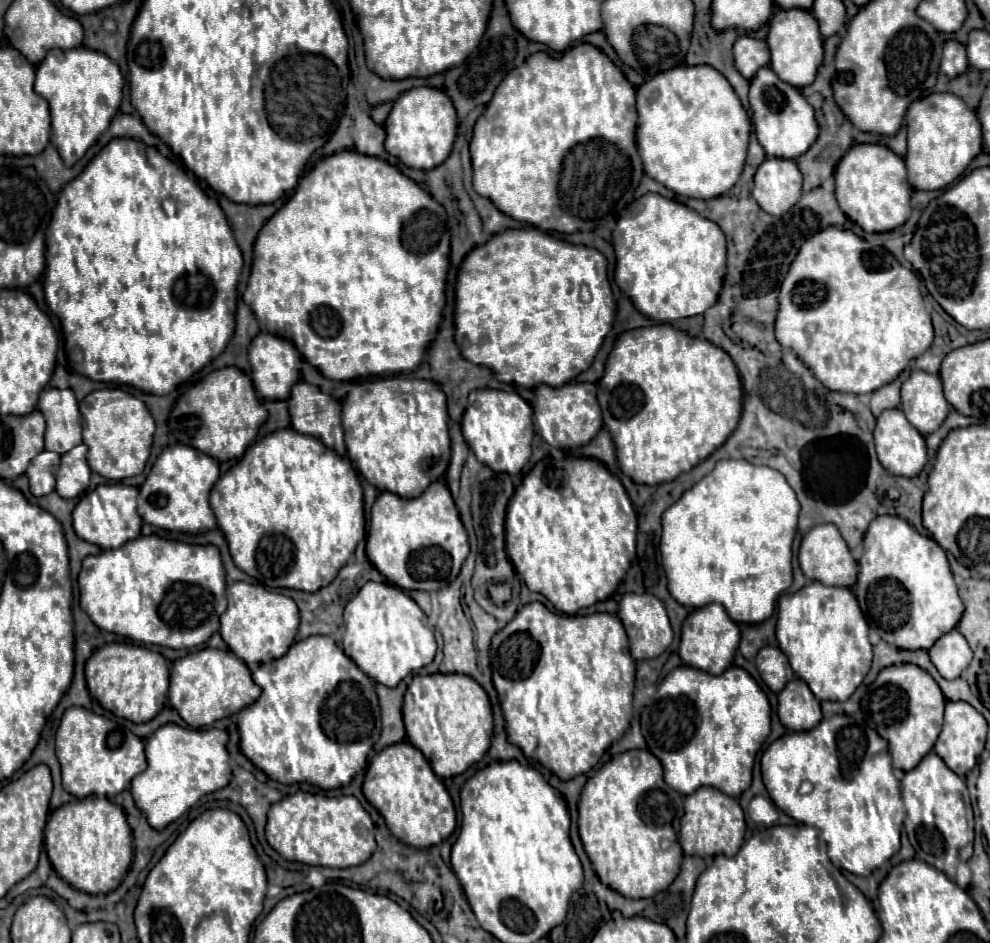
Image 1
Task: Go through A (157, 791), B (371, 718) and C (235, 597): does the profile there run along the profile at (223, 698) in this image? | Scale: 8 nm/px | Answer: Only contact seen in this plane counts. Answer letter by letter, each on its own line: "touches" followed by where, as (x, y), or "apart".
A: touches (199, 727)
B: touches (257, 697)
C: touches (239, 658)

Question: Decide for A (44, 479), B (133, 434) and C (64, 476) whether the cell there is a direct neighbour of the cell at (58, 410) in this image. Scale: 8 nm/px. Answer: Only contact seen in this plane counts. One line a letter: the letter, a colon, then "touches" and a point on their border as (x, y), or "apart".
A: touches (52, 451)
B: touches (80, 421)
C: touches (70, 449)

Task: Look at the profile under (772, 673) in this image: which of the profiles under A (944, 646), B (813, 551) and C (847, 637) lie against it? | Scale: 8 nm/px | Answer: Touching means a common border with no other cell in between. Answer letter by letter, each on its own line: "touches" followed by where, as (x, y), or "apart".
A: apart
B: apart
C: touches (786, 657)

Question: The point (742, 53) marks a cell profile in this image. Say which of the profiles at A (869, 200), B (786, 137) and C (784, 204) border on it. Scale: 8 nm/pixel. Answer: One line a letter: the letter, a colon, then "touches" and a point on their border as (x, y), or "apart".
A: apart
B: touches (758, 69)
C: apart

